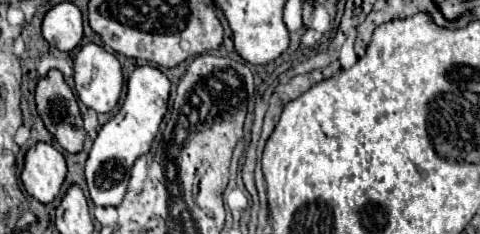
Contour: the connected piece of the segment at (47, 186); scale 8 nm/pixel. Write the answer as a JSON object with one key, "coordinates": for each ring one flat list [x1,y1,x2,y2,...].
{"coordinates":[[37,143,27,151,21,181,33,199,51,203,59,195,65,177,65,157,53,145]]}

